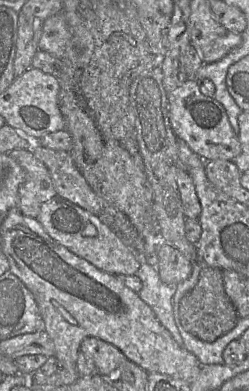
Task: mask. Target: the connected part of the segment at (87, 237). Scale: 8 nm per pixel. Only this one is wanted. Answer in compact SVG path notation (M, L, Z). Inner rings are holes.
M58 195L42 204L37 219L56 242L102 271L113 275L134 275L141 266L142 258L99 215Z

